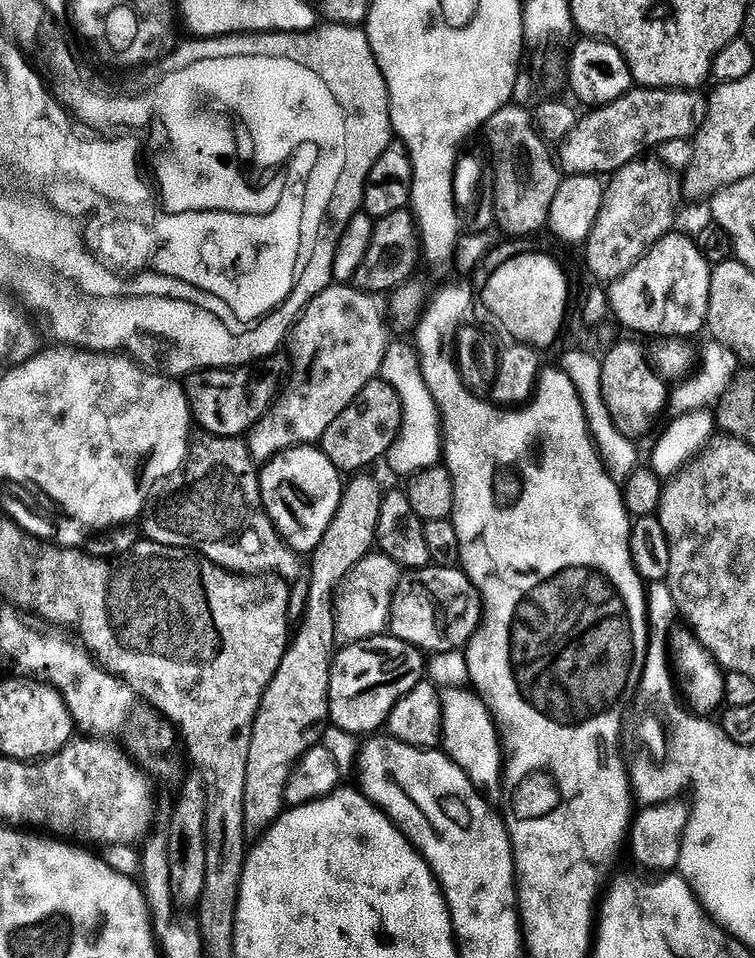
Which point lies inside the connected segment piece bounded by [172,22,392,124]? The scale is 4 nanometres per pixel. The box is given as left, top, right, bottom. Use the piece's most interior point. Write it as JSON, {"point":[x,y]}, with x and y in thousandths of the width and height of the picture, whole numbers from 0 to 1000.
{"point":[450,56]}

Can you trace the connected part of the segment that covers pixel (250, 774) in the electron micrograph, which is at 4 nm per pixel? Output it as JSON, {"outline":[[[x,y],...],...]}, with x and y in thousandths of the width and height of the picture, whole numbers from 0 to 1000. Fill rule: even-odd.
{"outline":[[[413,635],[413,643],[400,643],[408,648],[408,660],[403,664],[391,661],[397,672],[385,669],[381,680],[387,683],[376,684],[358,716],[350,722],[342,745],[334,755],[334,769],[331,770],[331,792],[326,794],[326,837],[323,838],[323,872],[328,875],[343,875],[355,867],[356,862],[379,847],[376,834],[379,823],[392,803],[392,797],[412,781],[420,780],[429,768],[429,755],[436,755],[434,717],[440,703],[440,688],[429,689],[429,672],[424,672],[424,664],[434,664],[440,668],[440,651],[434,651],[434,635]]]}

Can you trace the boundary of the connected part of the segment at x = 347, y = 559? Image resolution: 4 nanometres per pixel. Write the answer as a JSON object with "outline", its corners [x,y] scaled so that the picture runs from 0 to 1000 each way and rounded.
{"outline":[[[472,495],[456,506],[456,519],[445,533],[442,545],[432,553],[426,566],[412,577],[411,595],[419,598],[419,626],[434,622],[434,610],[445,610],[445,597],[461,597],[475,580],[491,577],[499,571],[501,537],[509,523],[509,514],[493,495]]]}

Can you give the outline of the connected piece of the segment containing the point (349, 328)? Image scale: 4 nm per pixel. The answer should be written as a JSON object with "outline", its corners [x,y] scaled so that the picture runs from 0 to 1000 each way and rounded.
{"outline":[[[438,299],[405,318],[403,326],[388,339],[384,354],[379,359],[379,365],[381,361],[381,367],[387,371],[387,384],[392,387],[387,392],[387,402],[371,409],[375,418],[371,418],[363,434],[344,438],[335,444],[326,455],[328,469],[340,485],[354,484],[380,468],[417,465],[426,457],[426,453],[432,453],[437,441],[442,441],[442,436],[448,436],[448,432],[453,432],[453,428],[458,428],[464,420],[469,420],[479,403],[502,394],[517,352],[511,347],[509,332],[503,328],[498,313],[497,308],[478,305],[470,299],[462,301]]]}

